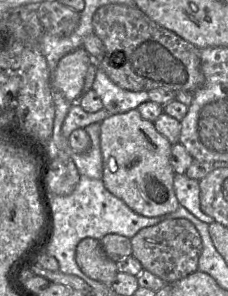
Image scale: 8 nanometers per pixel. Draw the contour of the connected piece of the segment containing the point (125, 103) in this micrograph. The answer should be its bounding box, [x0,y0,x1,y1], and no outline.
[92,68,149,115]

